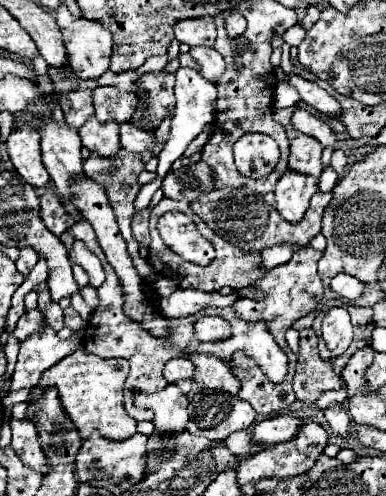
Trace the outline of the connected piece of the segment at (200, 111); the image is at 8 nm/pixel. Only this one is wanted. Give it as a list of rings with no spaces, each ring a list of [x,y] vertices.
[[[179,68],[175,72],[177,76],[177,84],[175,84],[175,98],[177,98],[177,106],[175,106],[175,116],[171,120],[171,134],[169,134],[169,140],[167,144],[163,146],[161,154],[157,156],[159,160],[159,166],[157,166],[157,174],[159,178],[151,184],[145,184],[135,200],[135,212],[141,210],[141,208],[147,208],[149,202],[151,202],[151,196],[155,194],[155,190],[161,186],[165,174],[171,170],[171,164],[183,156],[187,144],[191,144],[191,140],[203,130],[203,126],[209,126],[213,120],[215,120],[215,112],[217,112],[217,88],[215,84],[207,82],[197,70],[193,68]]]

